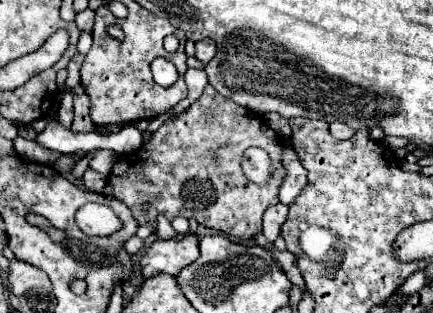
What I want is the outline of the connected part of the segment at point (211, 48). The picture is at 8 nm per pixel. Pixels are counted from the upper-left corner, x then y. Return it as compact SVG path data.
M205 38L205 40L195 42L195 58L197 60L201 60L203 64L207 64L207 62L211 62L213 56L215 56L215 44L213 44L213 40Z

